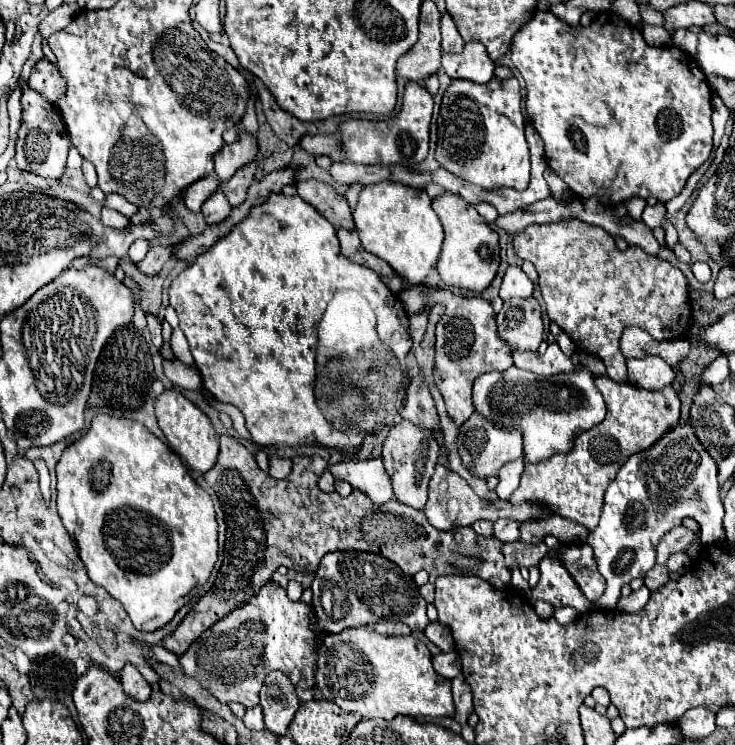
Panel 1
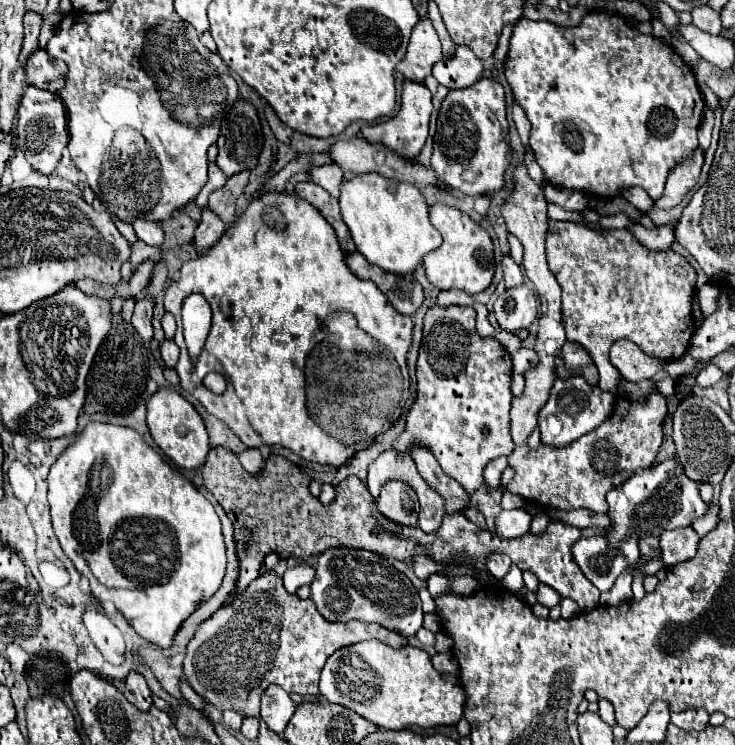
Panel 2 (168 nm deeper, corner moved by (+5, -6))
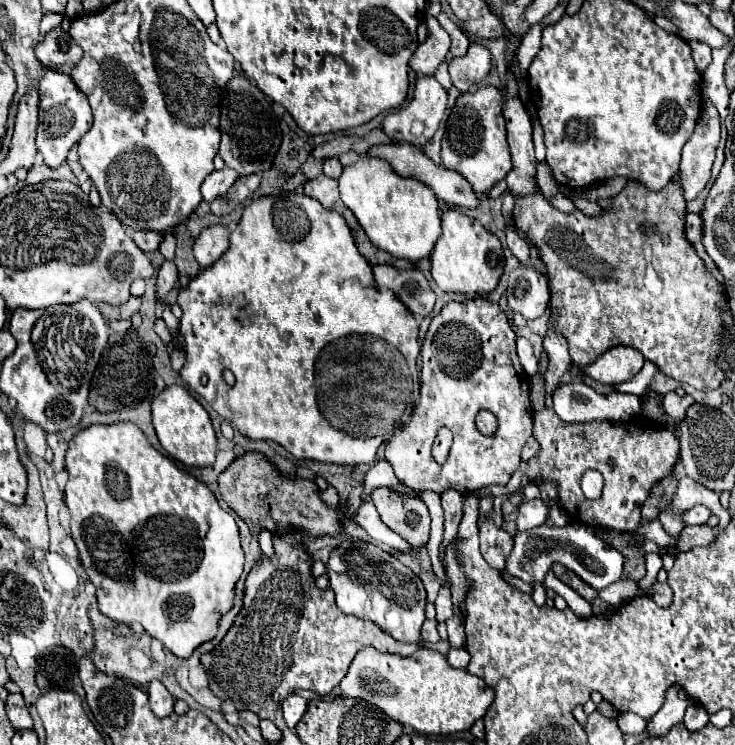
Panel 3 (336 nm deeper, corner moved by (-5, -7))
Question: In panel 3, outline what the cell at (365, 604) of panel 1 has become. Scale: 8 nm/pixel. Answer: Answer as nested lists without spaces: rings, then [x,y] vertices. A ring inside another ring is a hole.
[[[358,532],[336,546],[328,560],[330,588],[336,594],[336,606],[352,616],[370,620],[384,628],[400,642],[418,642],[426,606],[422,580],[406,568],[398,558],[376,542],[368,542],[366,534]]]

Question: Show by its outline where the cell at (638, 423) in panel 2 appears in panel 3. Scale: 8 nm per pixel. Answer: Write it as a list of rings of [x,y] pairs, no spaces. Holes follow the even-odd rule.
[[[552,408],[534,412],[534,438],[542,448],[536,458],[526,462],[526,476],[530,482],[540,484],[556,480],[560,488],[558,502],[574,520],[618,532],[634,532],[638,528],[640,510],[650,488],[672,474],[680,456],[680,440],[666,428],[656,429],[639,421],[629,424],[608,421],[564,424]],[[586,470],[598,470],[604,478],[602,496],[596,500],[584,498],[580,490],[580,478]]]

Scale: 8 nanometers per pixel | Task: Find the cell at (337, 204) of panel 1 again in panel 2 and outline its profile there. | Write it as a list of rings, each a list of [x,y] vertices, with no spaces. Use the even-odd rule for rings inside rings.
[[[298,183],[296,185],[296,193],[298,193],[300,199],[308,201],[310,205],[314,205],[322,213],[322,217],[332,225],[332,229],[338,235],[338,243],[340,243],[342,251],[352,253],[356,247],[354,247],[354,241],[350,237],[350,231],[348,231],[346,223],[342,221],[338,199],[332,197],[326,189],[322,189],[316,183]]]

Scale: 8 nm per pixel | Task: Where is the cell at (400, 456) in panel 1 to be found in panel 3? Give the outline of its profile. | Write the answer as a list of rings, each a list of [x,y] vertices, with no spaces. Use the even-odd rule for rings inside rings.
[[[379,487],[372,492],[372,502],[382,522],[412,544],[412,548],[420,548],[428,542],[430,514],[422,500],[406,498],[387,487]]]

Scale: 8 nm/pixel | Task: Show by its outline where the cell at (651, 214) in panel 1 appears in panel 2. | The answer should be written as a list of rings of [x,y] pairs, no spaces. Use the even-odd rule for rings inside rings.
[[[696,149],[696,153],[694,153],[692,159],[680,163],[668,175],[664,195],[654,203],[654,207],[656,209],[672,209],[672,207],[676,207],[684,199],[684,195],[696,185],[696,181],[700,177],[702,163],[704,163],[704,155],[702,155],[700,149]]]

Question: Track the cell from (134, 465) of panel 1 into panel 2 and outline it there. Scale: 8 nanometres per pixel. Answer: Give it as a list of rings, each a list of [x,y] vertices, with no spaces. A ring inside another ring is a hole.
[[[88,423],[84,431],[76,437],[76,441],[56,459],[56,463],[50,469],[48,475],[50,491],[48,491],[48,501],[50,501],[50,515],[52,515],[52,527],[54,533],[66,553],[66,557],[74,563],[76,571],[90,581],[90,591],[100,603],[112,603],[134,627],[134,631],[158,645],[158,647],[170,647],[172,637],[178,631],[180,623],[194,613],[194,609],[210,599],[214,591],[220,587],[224,571],[226,571],[226,547],[224,547],[224,537],[222,537],[222,527],[220,519],[212,507],[212,503],[174,467],[170,467],[134,429],[122,427],[122,425],[108,425],[108,423]]]

